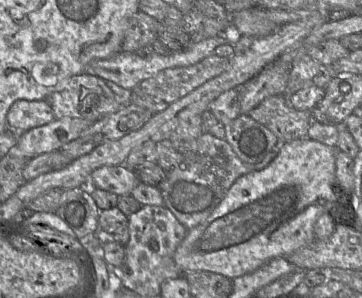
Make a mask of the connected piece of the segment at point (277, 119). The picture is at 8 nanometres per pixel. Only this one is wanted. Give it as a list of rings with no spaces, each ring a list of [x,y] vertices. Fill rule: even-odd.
[[[283,95],[264,99],[249,112],[249,116],[268,128],[283,143],[308,137],[308,128],[312,123],[310,111],[294,109]]]

